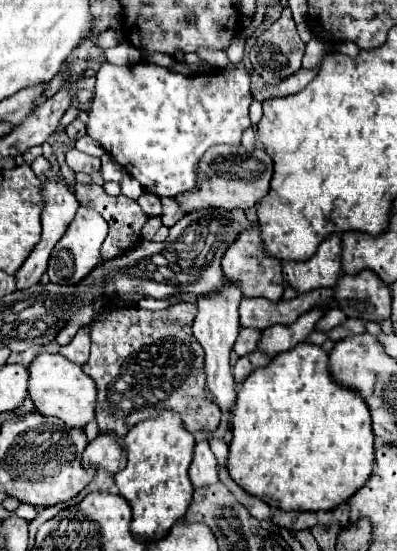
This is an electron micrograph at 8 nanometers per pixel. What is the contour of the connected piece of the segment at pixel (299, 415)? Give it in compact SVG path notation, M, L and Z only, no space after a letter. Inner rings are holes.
M300 343L294 349L280 353L278 357L272 359L272 363L264 369L256 369L244 383L242 389L238 391L236 407L234 407L234 417L232 417L232 441L230 441L230 453L228 453L228 471L230 477L238 487L248 491L250 495L266 501L270 507L278 507L282 511L332 511L340 503L346 503L370 477L374 465L374 433L372 433L372 421L370 421L370 411L366 403L360 399L360 395L354 395L352 389L340 387L332 381L328 373L328 353L310 343Z

